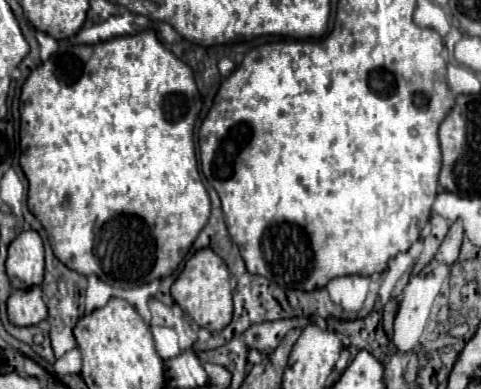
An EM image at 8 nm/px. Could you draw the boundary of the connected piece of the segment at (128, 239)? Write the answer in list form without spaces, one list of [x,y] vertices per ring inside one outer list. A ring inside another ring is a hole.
[[[144,30],[144,32],[138,32],[138,34],[132,34],[132,36],[118,36],[118,38],[112,38],[112,40],[106,40],[106,42],[98,42],[98,44],[62,44],[58,48],[58,52],[42,62],[38,68],[34,68],[30,72],[30,76],[26,78],[24,86],[22,86],[22,94],[20,94],[20,150],[22,150],[22,156],[20,156],[20,166],[28,178],[28,208],[30,212],[42,222],[46,234],[48,234],[48,242],[50,246],[54,246],[54,256],[66,264],[70,270],[76,270],[80,274],[96,274],[100,280],[104,280],[106,284],[114,286],[114,288],[134,288],[134,286],[142,286],[142,284],[148,284],[156,278],[164,278],[164,276],[170,276],[178,264],[184,260],[184,256],[188,254],[192,242],[196,240],[198,232],[204,228],[204,224],[208,222],[208,216],[210,216],[210,198],[208,198],[208,192],[202,184],[202,178],[200,178],[200,172],[198,172],[198,160],[196,160],[196,148],[194,148],[194,122],[202,110],[202,100],[200,100],[200,94],[198,94],[198,88],[196,88],[196,82],[194,82],[194,76],[192,76],[192,70],[180,60],[176,58],[156,36],[154,30]]]

